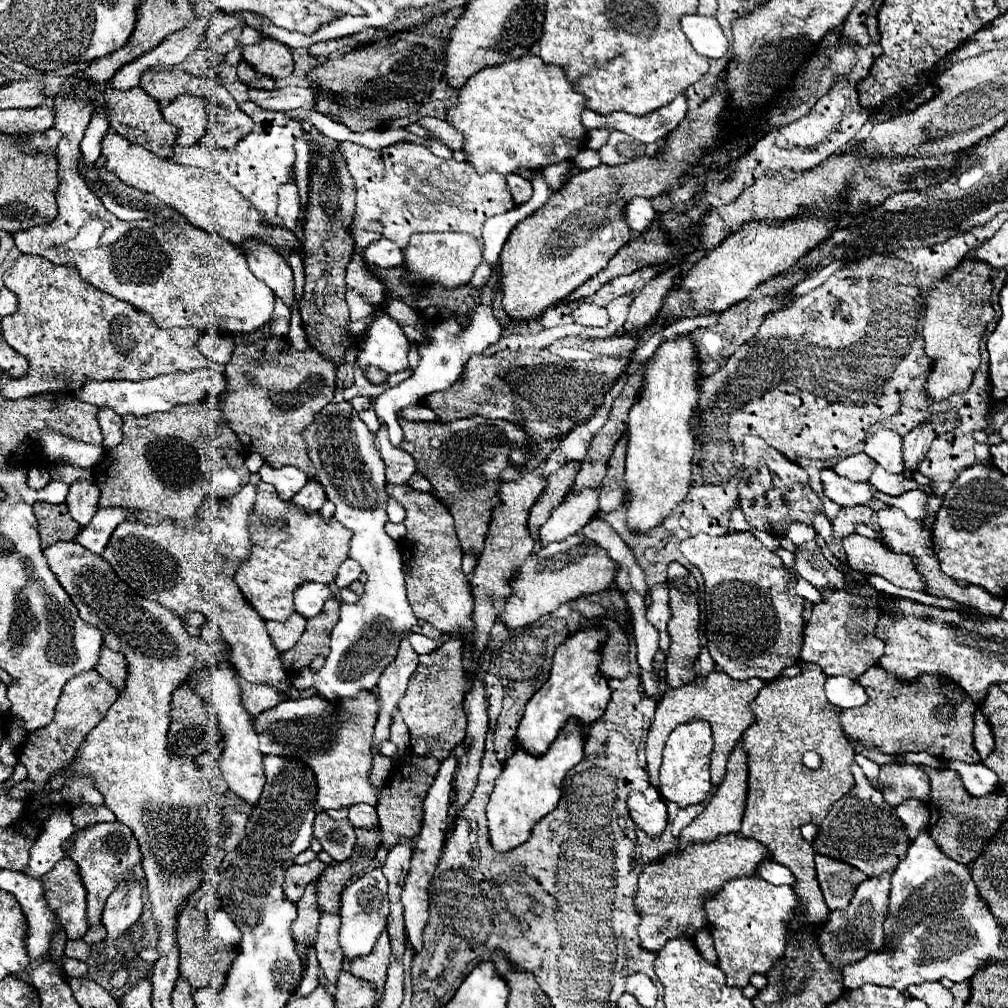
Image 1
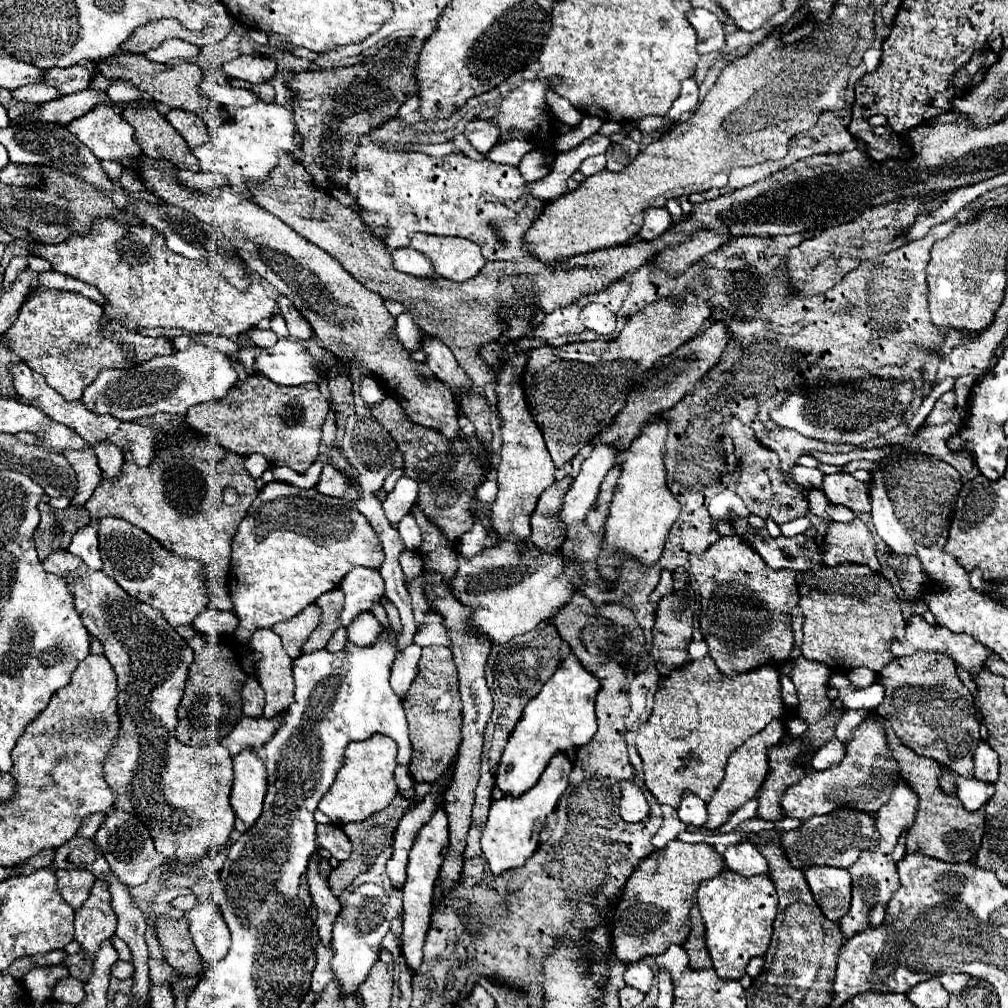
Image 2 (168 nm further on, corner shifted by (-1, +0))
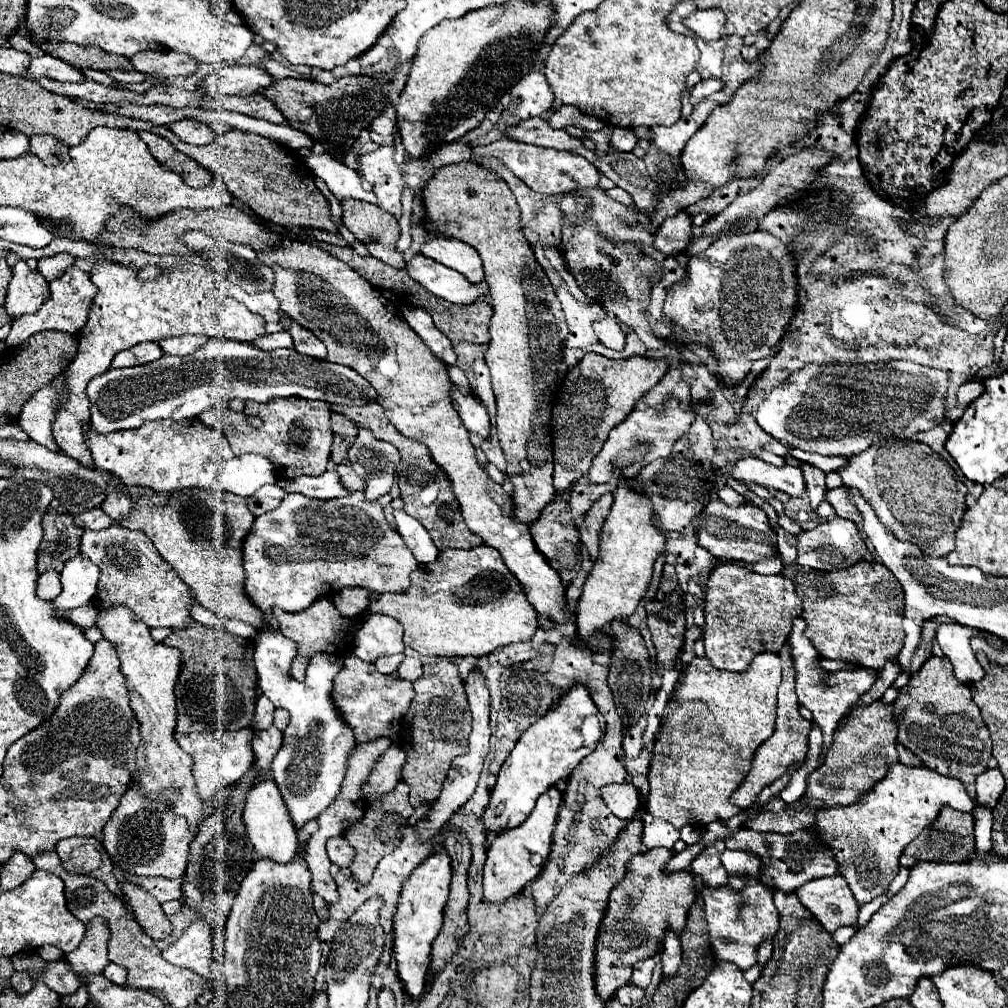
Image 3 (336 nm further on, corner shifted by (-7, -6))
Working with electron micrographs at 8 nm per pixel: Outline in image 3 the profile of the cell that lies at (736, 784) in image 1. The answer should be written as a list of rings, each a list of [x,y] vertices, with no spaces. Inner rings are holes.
[[[789,641],[785,643],[785,647],[779,651],[781,657],[781,665],[783,665],[783,681],[779,685],[779,703],[777,703],[777,725],[775,725],[775,733],[755,751],[753,763],[751,763],[751,771],[743,777],[743,781],[739,783],[739,787],[733,791],[731,795],[731,803],[735,803],[739,809],[745,809],[747,805],[753,803],[753,799],[761,793],[761,789],[765,785],[771,785],[771,781],[779,779],[789,765],[801,761],[807,753],[807,733],[811,727],[811,721],[805,721],[799,715],[799,701],[795,697],[795,669],[793,669],[793,657],[791,657],[791,645]]]

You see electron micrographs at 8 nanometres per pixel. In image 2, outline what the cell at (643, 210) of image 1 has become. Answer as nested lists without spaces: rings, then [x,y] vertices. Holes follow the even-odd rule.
[[[651,209],[651,211],[645,211],[645,223],[643,223],[641,235],[643,239],[653,241],[661,233],[669,231],[671,227],[673,227],[673,217],[669,215],[667,209]]]

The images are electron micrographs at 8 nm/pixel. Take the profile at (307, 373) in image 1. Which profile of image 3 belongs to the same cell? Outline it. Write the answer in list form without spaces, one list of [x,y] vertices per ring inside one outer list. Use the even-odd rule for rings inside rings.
[[[275,399],[267,403],[247,401],[243,413],[231,409],[219,411],[209,409],[199,415],[207,427],[221,431],[235,455],[257,453],[267,457],[275,465],[279,479],[295,479],[299,475],[321,475],[327,469],[333,431],[331,431],[331,407],[325,401],[307,401],[307,399]],[[255,415],[263,421],[263,427],[255,429],[247,423],[247,417]]]

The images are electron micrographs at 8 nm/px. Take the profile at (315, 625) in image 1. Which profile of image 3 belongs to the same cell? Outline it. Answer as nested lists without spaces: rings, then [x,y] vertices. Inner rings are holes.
[[[347,587],[335,593],[333,605],[341,613],[343,619],[355,619],[367,607],[367,589],[361,587]]]

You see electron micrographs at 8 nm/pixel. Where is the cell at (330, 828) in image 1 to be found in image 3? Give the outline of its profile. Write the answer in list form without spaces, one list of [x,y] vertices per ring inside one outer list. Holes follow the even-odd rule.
[[[331,837],[327,841],[327,853],[329,853],[331,863],[339,867],[349,867],[349,863],[355,857],[355,849],[347,843],[345,837]]]

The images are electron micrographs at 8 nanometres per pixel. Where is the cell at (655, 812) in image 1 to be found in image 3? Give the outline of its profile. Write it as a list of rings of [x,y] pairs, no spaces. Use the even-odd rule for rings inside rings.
[[[633,783],[605,785],[601,789],[601,797],[605,805],[611,809],[611,813],[623,821],[631,821],[637,809],[641,807],[639,791],[633,787]]]

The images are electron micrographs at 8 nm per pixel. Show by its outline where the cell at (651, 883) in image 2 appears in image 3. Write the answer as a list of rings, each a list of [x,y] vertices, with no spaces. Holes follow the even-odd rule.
[[[651,849],[631,857],[625,879],[611,891],[595,949],[595,985],[603,999],[613,997],[619,987],[629,983],[635,961],[663,953],[665,931],[681,935],[687,925],[687,909],[695,903],[697,881],[687,871],[667,873],[665,867],[673,855],[673,849]]]

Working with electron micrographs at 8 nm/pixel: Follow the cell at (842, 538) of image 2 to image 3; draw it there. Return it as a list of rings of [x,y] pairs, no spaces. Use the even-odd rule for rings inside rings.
[[[829,517],[825,523],[811,531],[803,531],[797,537],[797,563],[807,565],[811,569],[819,571],[833,571],[833,569],[845,569],[849,565],[855,565],[859,561],[875,561],[875,557],[869,553],[867,545],[863,543],[863,537],[853,521],[847,521],[843,517]]]

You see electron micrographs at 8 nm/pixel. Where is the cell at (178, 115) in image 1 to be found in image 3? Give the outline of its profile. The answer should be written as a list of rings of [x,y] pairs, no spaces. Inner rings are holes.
[[[181,119],[171,123],[171,131],[185,143],[189,145],[207,145],[215,139],[215,133],[211,127],[207,127],[205,123],[199,123],[195,119]]]

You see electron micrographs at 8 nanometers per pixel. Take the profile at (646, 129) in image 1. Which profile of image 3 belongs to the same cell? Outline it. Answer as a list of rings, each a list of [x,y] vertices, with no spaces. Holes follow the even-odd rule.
[[[707,79],[707,81],[699,81],[693,89],[691,89],[691,103],[699,105],[705,97],[713,95],[715,91],[719,91],[723,87],[723,83],[719,79]]]

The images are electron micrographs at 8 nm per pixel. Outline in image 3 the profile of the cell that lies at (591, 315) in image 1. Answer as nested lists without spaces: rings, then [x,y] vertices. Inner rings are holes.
[[[603,317],[603,319],[597,319],[593,323],[593,329],[599,337],[599,341],[609,347],[609,349],[615,349],[615,351],[621,351],[623,345],[625,345],[625,333],[621,331],[619,323],[611,317]]]

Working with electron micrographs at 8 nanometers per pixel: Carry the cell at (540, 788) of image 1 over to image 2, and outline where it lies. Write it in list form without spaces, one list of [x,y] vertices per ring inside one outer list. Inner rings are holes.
[[[557,753],[539,781],[535,783],[533,789],[529,789],[525,795],[511,799],[511,797],[501,797],[495,801],[489,809],[489,819],[485,823],[483,835],[481,835],[481,851],[483,857],[489,863],[489,869],[493,875],[501,875],[509,869],[523,867],[525,861],[535,853],[539,847],[539,833],[547,823],[547,815],[557,807],[559,797],[569,785],[569,773],[571,773],[571,761],[567,759],[565,753]]]

